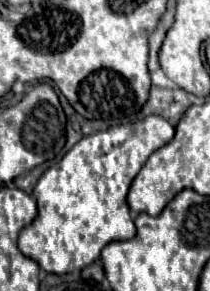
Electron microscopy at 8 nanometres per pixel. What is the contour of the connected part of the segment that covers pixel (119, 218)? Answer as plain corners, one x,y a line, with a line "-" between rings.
147,117
145,121
135,121
119,127
109,127
107,131
99,131
83,137
57,165
49,167
33,189
33,197
37,201
37,217
25,227
19,235
19,249
25,257
33,259
43,271
63,275
71,271
81,271
95,263
101,255
101,249
111,241
125,241
135,237
135,223
131,219
131,211
127,207
127,193
131,181
145,165
149,155
163,145
167,145
175,135
173,125
163,117

